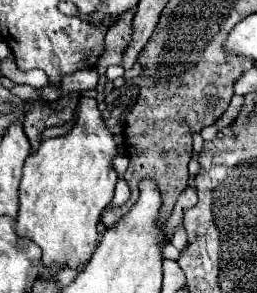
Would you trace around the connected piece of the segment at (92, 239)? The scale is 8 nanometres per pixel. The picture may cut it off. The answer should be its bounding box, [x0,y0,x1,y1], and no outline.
[16,97,118,269]

